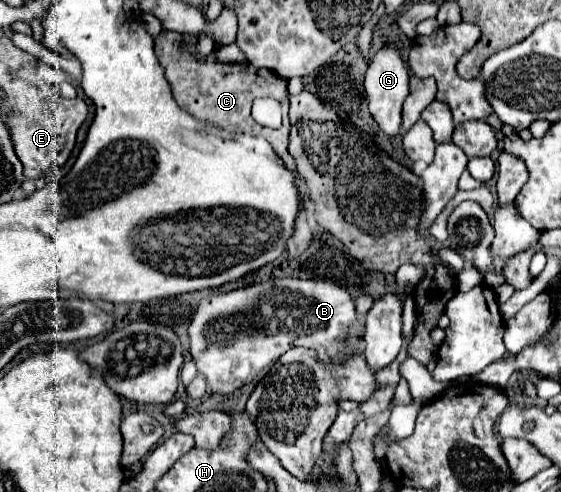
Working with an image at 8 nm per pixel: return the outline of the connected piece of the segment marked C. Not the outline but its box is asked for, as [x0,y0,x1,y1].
[155,32,297,172]

